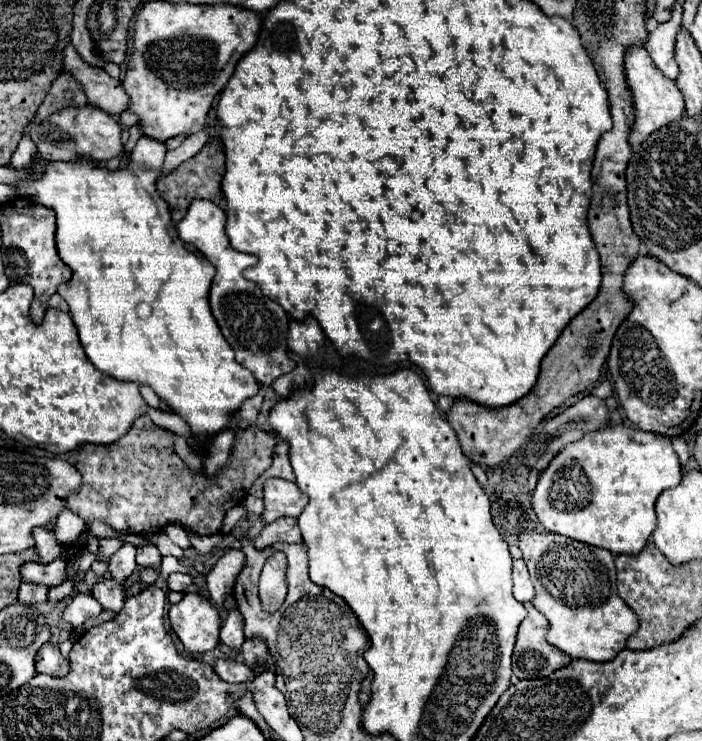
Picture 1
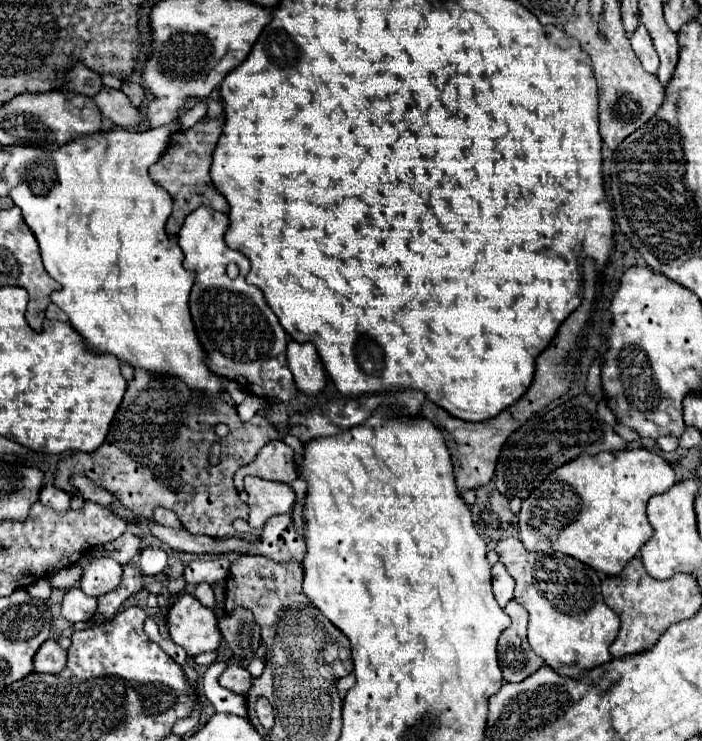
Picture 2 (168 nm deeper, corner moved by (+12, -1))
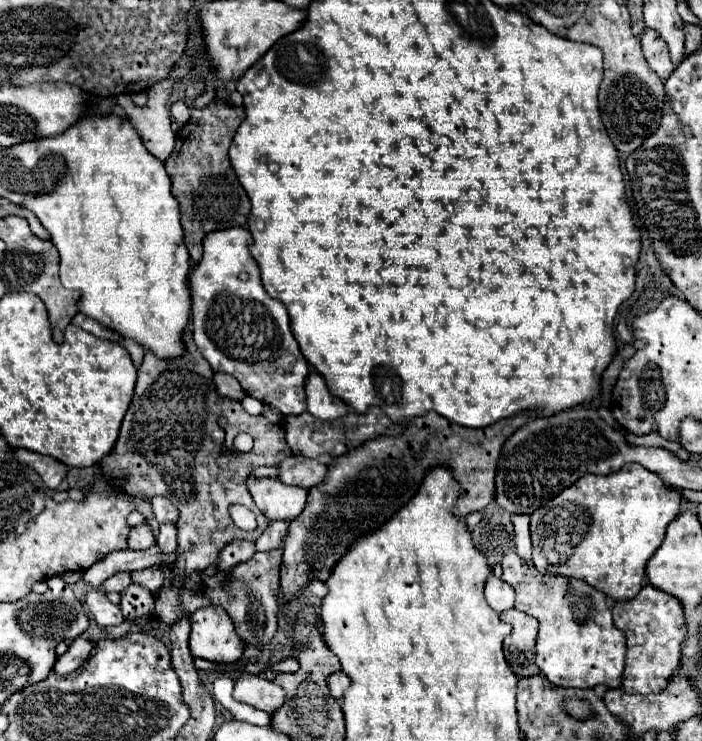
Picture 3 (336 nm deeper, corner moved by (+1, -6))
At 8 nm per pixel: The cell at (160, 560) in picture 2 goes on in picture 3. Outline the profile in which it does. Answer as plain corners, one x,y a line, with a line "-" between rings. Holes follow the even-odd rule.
161,524
159,526
159,536
157,536
157,544
163,550
163,554
171,554
177,548
177,528
175,524

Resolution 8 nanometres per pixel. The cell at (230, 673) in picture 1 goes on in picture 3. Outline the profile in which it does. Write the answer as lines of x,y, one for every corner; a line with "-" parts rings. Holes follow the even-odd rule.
245,672
235,680
233,698
271,714
275,708
279,708
283,704
285,692
281,686
273,684
271,680
259,676
259,674

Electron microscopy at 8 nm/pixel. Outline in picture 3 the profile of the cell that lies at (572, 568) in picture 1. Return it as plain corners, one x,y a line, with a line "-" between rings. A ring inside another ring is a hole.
517,552
505,554
501,566
503,566
503,580
509,582
517,594
515,608
539,620
535,662
547,676
547,680
563,688
593,688
597,684
605,684
607,688
619,688
625,666
625,634
611,622
611,608
607,594
593,590
593,586
589,586
583,580
541,574
531,560
525,562

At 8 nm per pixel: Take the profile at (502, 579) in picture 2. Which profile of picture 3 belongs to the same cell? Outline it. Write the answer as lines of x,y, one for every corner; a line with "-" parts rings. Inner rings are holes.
491,576
487,580
485,596
487,596
489,606
495,612
505,612
505,610
515,606
515,590
511,590
511,586
507,586
507,582
503,582
497,576

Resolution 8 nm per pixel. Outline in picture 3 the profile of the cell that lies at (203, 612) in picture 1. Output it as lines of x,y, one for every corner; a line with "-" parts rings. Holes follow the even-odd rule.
207,606
191,614
189,648
193,658
235,662
241,658
245,646
235,634
229,614
221,606

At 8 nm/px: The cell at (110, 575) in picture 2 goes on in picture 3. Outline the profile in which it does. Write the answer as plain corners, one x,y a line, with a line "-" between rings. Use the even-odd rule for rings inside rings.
115,574
103,582
103,590
105,592
123,592
129,584
131,584
129,574

